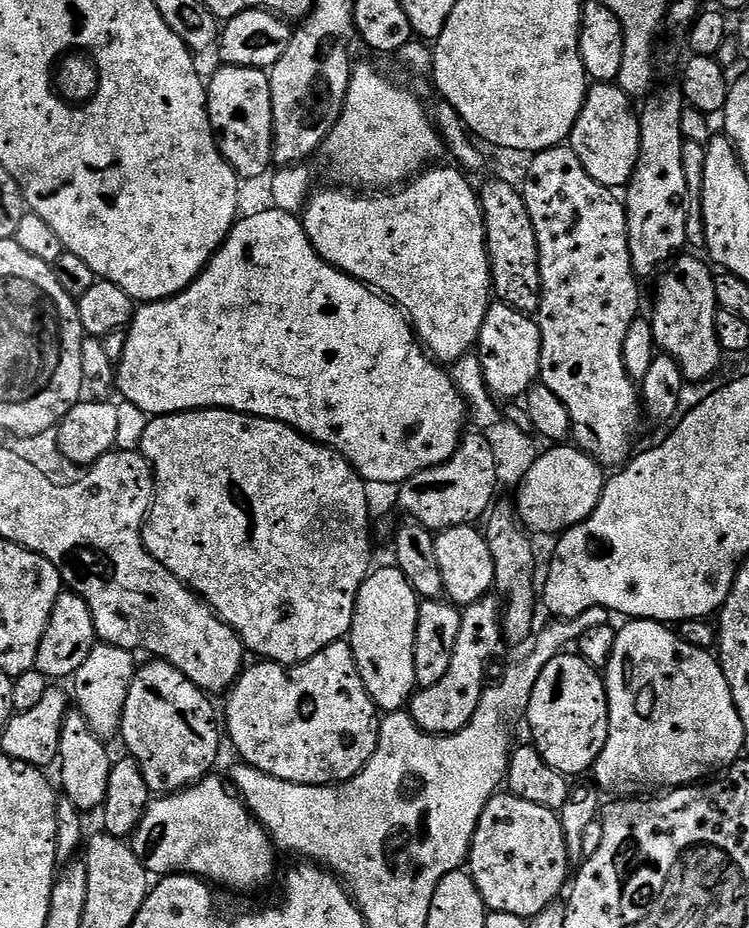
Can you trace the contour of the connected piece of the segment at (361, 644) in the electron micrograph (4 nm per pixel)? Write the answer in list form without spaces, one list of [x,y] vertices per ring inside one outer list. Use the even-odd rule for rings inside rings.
[[[394,566],[379,568],[368,573],[364,585],[358,590],[350,643],[352,657],[358,666],[358,674],[370,698],[381,713],[387,714],[401,711],[411,701],[418,688],[414,674],[414,634],[418,630],[418,610],[421,599],[410,586],[410,582],[406,582],[406,574],[402,574],[402,570]]]

